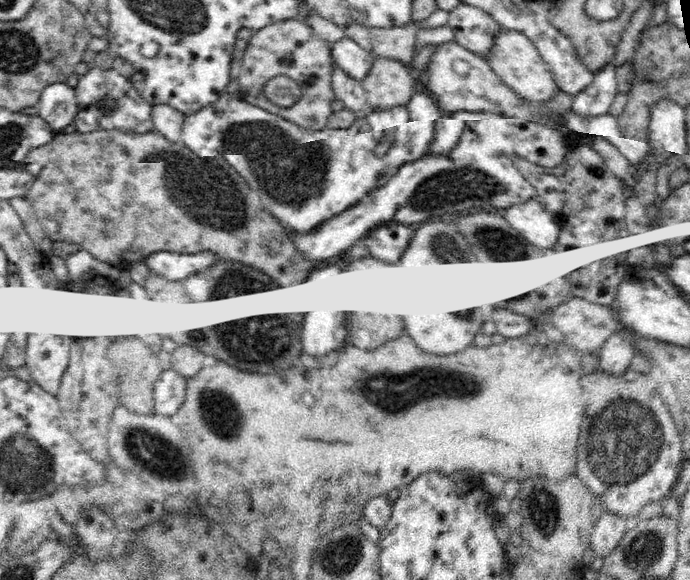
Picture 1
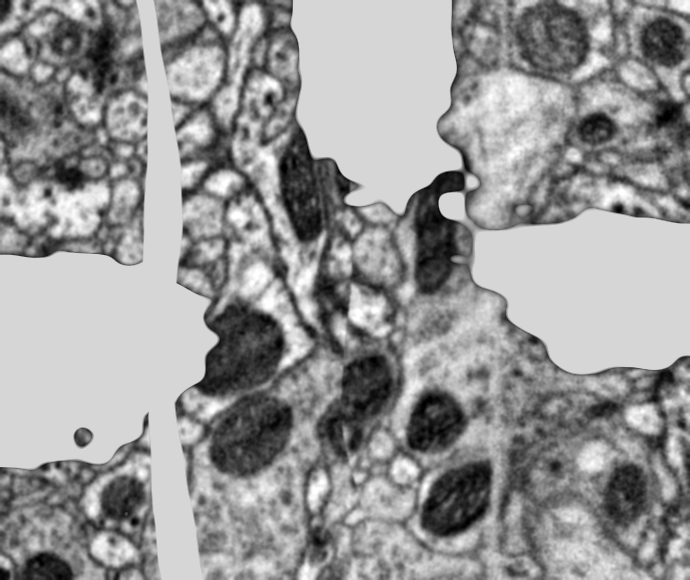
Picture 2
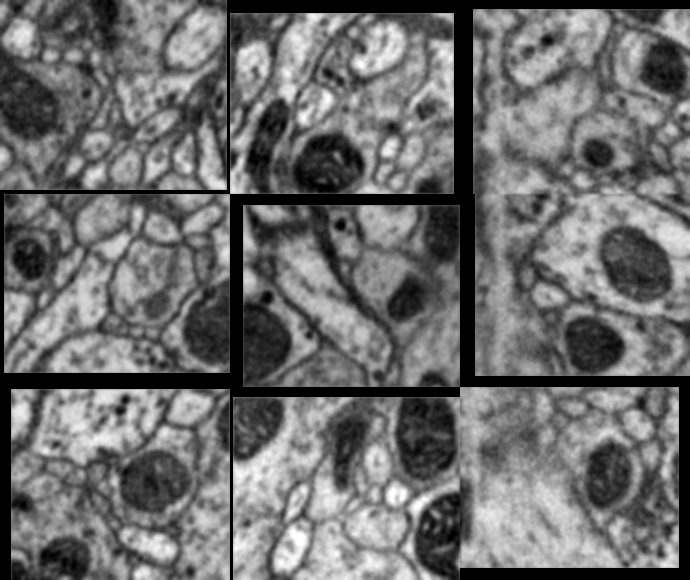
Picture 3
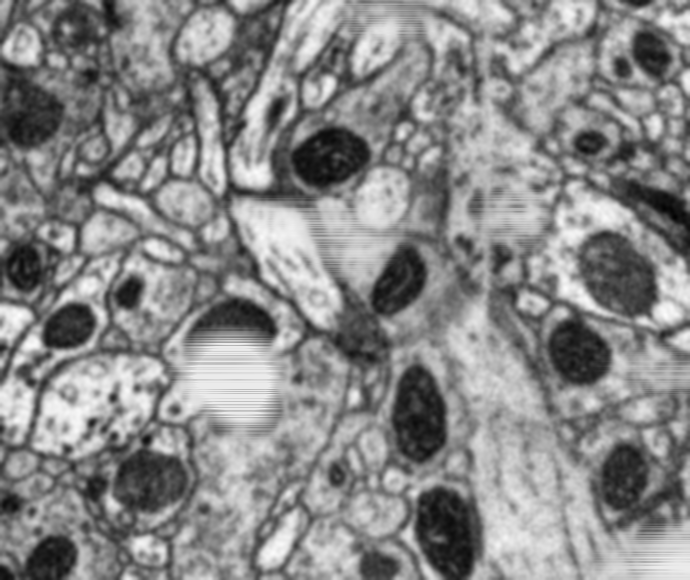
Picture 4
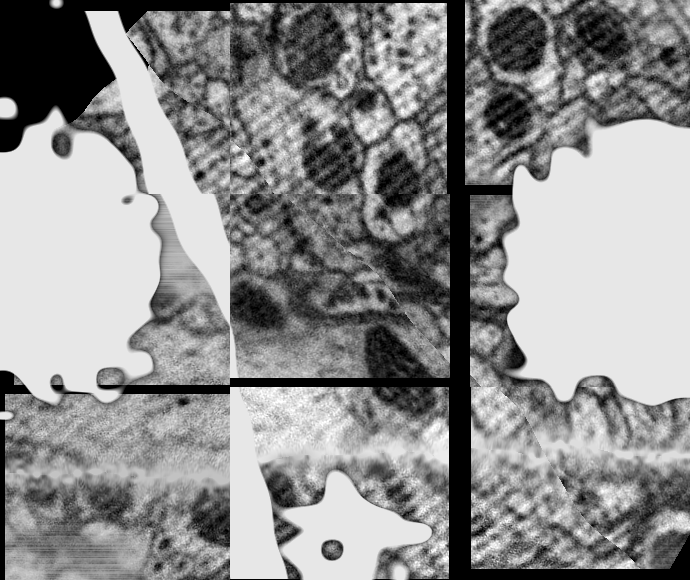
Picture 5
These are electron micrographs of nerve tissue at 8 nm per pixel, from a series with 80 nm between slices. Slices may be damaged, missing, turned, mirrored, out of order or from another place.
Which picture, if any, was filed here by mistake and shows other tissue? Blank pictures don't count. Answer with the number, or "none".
none

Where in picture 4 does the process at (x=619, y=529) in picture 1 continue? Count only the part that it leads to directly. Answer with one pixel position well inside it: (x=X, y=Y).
(x=641, y=102)

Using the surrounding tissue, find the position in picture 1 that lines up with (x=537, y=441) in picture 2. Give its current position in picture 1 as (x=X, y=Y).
(x=228, y=526)

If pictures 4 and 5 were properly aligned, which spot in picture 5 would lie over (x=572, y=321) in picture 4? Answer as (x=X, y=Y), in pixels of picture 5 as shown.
(x=285, y=497)

